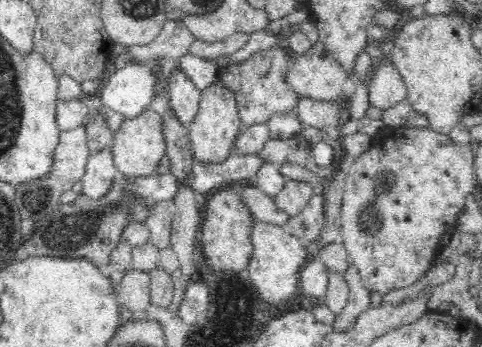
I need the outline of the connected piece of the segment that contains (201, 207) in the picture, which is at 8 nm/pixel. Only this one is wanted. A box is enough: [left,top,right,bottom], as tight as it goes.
[185,153,263,214]

